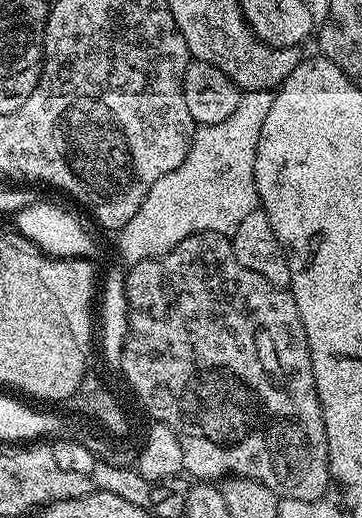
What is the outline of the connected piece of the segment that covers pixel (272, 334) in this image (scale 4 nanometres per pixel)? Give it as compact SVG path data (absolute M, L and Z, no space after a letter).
M202 231L185 237L169 253L156 259L146 259L134 264L126 272L128 299L128 333L125 337L121 371L129 386L154 422L165 424L177 436L182 451L183 471L199 481L219 481L232 475L256 480L282 498L313 501L324 498L331 486L331 468L328 465L328 437L325 433L324 415L313 377L311 354L307 348L307 334L297 313L297 301L290 290L274 287L253 269L245 269L233 253L228 236L216 231Z

